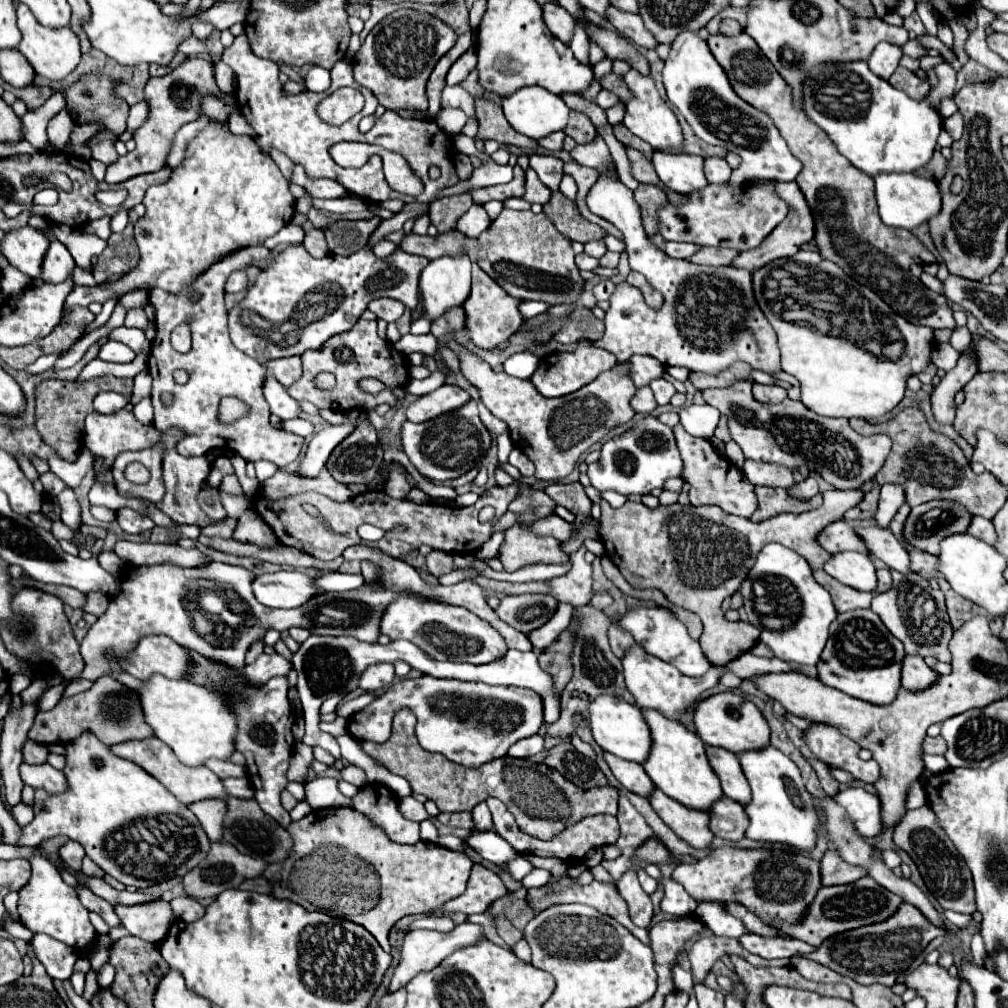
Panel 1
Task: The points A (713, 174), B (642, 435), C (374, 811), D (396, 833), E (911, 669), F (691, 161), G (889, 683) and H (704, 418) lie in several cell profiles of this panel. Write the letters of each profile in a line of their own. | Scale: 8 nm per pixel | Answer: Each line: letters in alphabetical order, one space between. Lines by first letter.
A
B
C D
E
F
G
H

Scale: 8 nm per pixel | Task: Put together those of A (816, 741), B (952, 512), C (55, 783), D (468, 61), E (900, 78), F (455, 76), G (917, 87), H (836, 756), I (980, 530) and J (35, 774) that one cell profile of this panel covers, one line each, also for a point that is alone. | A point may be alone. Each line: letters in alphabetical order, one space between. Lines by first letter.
A H
B
C J
D F
E G
I

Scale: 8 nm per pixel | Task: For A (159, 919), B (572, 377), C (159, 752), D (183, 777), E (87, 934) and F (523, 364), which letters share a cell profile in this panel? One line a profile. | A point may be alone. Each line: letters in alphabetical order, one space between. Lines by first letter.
A
B
C D
E
F

